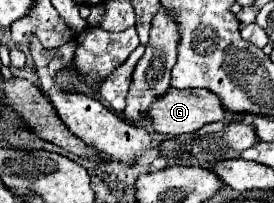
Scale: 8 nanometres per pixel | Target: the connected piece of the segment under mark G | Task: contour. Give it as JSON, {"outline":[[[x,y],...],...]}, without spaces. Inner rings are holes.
{"outline":[[[168,88],[164,96],[156,98],[148,110],[146,116],[152,120],[152,128],[158,134],[168,134],[168,136],[182,136],[182,134],[192,134],[196,130],[200,130],[202,126],[210,124],[210,122],[220,122],[220,120],[242,120],[244,116],[232,116],[232,114],[224,114],[224,108],[220,104],[220,100],[216,100],[216,96],[212,96],[212,92],[208,90],[176,90],[176,88]]]}

